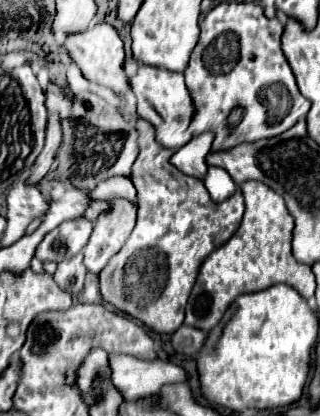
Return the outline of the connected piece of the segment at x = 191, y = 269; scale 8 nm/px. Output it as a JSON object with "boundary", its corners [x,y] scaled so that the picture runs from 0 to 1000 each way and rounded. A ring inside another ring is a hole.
{"boundary":[[[428,279],[422,308],[434,317],[434,375],[409,433],[428,452],[428,538],[391,591],[316,649],[309,697],[328,726],[441,769],[466,793],[541,803],[572,779],[578,731],[628,630],[741,558],[766,495],[753,457],[697,486],[666,486],[634,433],[578,423],[528,389],[547,361],[491,346],[484,308],[459,288]]]}

